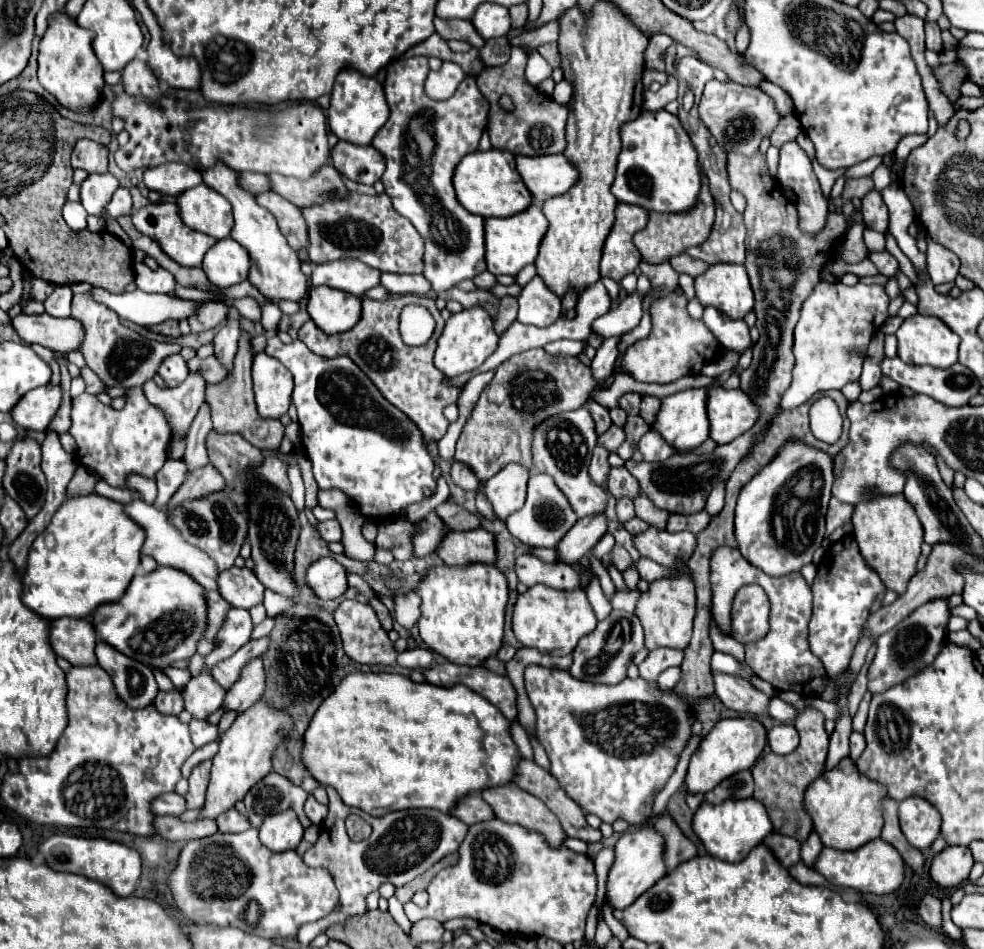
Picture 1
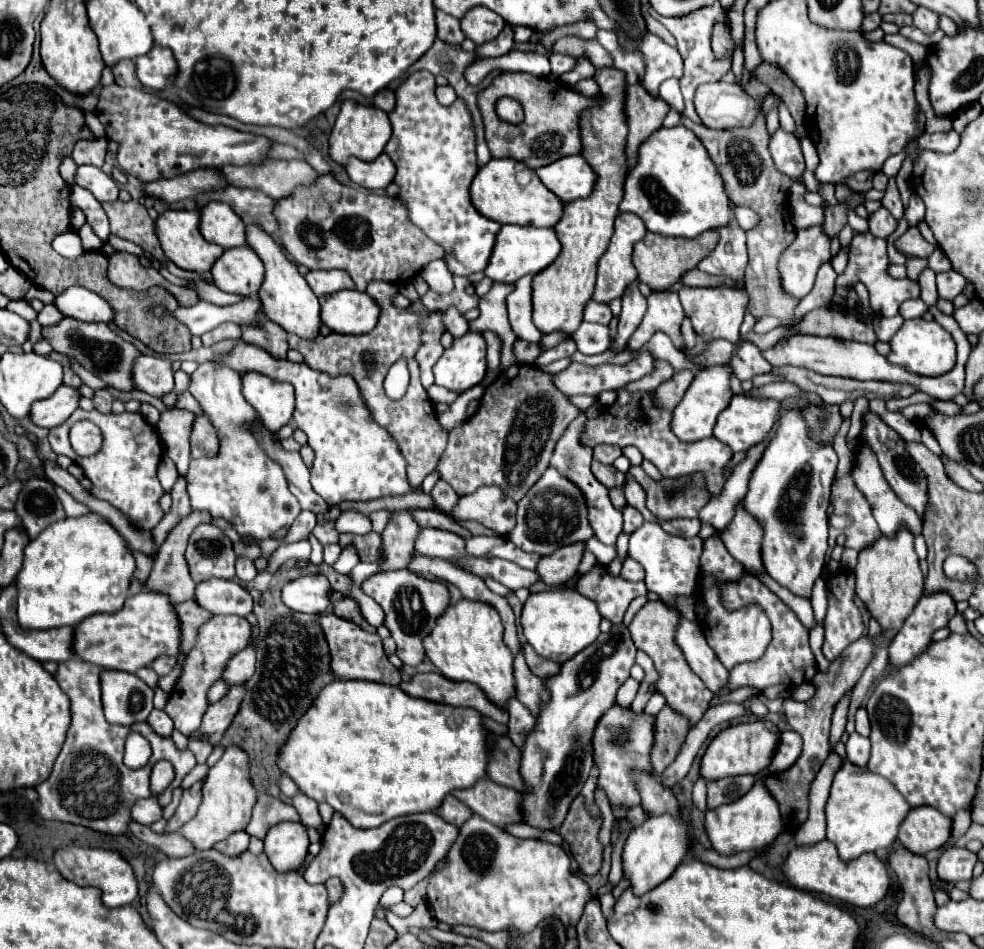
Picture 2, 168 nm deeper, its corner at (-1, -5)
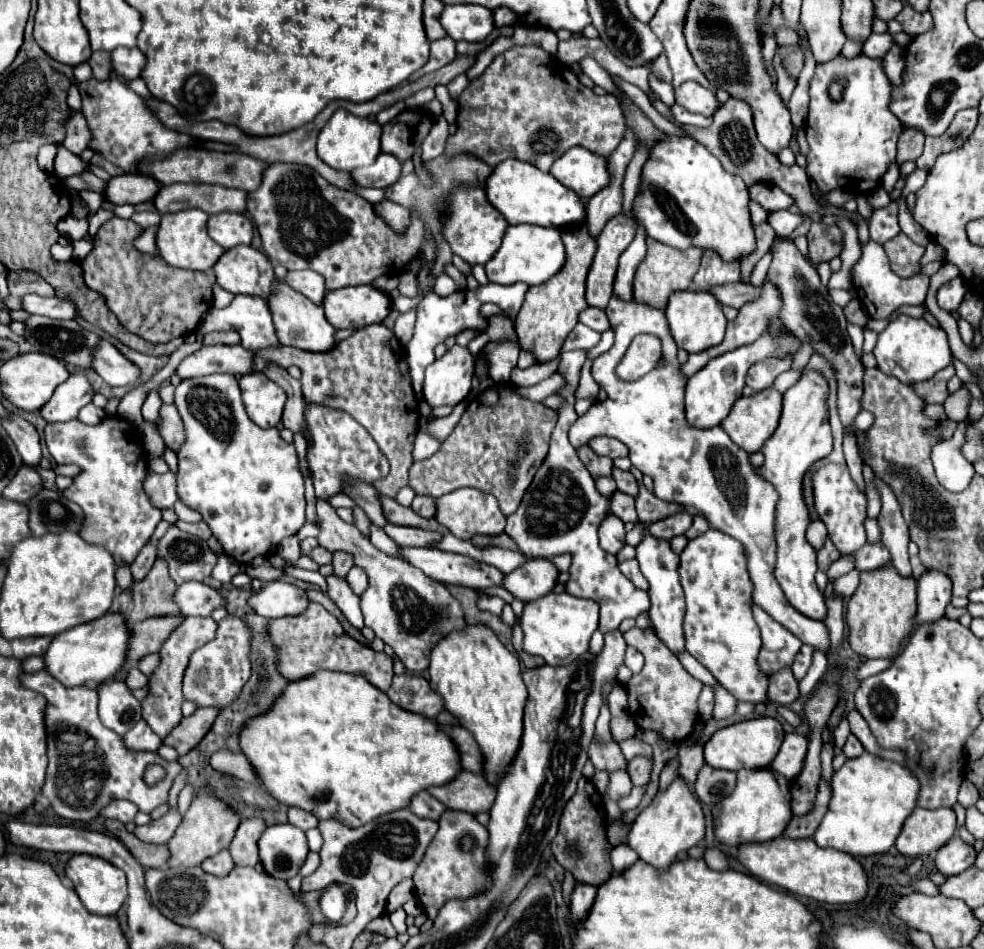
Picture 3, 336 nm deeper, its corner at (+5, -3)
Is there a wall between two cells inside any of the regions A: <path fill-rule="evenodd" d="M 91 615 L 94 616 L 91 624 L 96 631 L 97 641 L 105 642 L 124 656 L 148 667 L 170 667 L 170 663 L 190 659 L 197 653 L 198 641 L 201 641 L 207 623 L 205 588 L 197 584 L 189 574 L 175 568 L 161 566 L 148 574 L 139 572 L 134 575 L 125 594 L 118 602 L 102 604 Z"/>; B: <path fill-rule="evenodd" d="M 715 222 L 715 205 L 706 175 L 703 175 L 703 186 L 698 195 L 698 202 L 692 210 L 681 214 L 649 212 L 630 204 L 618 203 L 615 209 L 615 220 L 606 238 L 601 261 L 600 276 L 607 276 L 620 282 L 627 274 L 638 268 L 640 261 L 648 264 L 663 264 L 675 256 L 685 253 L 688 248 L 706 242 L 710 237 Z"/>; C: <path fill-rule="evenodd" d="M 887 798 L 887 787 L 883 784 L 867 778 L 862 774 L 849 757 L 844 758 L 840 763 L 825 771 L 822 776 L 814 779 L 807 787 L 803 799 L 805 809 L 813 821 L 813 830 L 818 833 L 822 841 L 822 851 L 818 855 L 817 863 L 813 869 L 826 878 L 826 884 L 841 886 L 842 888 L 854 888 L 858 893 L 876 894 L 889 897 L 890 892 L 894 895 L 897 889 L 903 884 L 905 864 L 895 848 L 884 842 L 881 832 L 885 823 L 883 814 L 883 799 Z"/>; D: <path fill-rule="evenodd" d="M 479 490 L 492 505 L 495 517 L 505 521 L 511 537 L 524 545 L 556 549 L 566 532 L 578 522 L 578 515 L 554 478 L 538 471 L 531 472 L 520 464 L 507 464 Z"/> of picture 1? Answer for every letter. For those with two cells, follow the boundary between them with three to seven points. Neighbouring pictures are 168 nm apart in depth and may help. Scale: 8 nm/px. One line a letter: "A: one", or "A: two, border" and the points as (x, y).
A: one
B: two, border (649, 213), (646, 225), (632, 237), (633, 245), (641, 259)
C: two, border (880, 837), (871, 839), (852, 850), (838, 850), (833, 847), (823, 846)
D: two, border (531, 472), (526, 483), (526, 497), (522, 507), (514, 511), (505, 521)

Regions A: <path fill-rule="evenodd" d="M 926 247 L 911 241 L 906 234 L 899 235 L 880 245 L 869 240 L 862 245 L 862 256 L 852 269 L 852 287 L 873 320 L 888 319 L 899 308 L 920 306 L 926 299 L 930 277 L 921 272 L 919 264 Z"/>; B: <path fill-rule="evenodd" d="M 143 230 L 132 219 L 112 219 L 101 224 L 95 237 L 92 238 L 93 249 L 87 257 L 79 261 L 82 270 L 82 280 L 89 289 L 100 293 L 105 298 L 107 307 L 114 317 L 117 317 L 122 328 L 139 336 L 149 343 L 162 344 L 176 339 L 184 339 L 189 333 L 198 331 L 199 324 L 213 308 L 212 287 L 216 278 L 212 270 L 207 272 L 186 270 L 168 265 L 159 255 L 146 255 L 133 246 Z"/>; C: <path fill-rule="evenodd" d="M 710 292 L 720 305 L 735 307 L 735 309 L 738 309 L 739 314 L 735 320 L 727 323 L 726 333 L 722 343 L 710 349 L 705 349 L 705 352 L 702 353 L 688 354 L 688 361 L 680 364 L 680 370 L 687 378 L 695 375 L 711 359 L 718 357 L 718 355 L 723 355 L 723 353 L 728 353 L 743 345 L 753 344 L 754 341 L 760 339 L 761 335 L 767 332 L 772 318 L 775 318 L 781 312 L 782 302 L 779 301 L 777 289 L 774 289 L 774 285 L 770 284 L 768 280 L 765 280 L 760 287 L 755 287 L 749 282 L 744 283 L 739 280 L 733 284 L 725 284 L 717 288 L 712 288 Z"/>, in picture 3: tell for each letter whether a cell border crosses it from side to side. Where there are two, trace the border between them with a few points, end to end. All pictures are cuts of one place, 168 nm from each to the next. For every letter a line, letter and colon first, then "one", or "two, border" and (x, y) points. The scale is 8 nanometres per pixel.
A: two, border (883, 245), (890, 268), (897, 275), (905, 277), (918, 272), (921, 273)
B: one
C: two, border (761, 286), (760, 294), (738, 310)

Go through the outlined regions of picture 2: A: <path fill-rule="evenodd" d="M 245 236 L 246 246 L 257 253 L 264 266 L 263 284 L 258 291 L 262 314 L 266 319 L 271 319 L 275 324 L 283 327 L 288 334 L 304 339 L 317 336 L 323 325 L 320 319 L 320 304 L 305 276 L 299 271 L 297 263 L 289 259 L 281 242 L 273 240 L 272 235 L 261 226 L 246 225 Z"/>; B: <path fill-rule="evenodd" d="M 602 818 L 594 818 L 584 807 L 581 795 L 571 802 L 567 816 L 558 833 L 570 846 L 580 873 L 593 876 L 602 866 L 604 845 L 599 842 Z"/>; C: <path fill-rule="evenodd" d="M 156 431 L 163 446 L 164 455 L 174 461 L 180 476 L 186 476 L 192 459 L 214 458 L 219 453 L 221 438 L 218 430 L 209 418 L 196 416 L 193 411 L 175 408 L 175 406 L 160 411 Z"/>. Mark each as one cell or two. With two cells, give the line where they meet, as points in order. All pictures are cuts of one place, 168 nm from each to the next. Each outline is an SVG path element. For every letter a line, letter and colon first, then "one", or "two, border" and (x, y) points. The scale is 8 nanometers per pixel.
A: one
B: one
C: two, border (196, 416), (192, 422), (192, 430), (190, 432), (190, 456), (192, 458)

